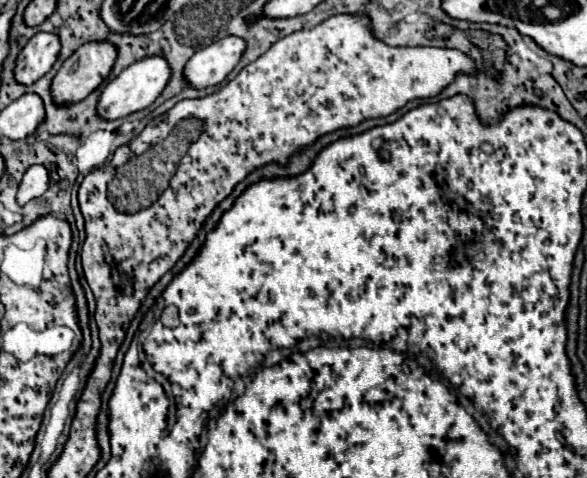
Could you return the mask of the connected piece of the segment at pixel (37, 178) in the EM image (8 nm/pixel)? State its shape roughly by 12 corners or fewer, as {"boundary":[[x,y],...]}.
{"boundary":[[30,168],[22,178],[22,202],[48,190],[48,170]]}

